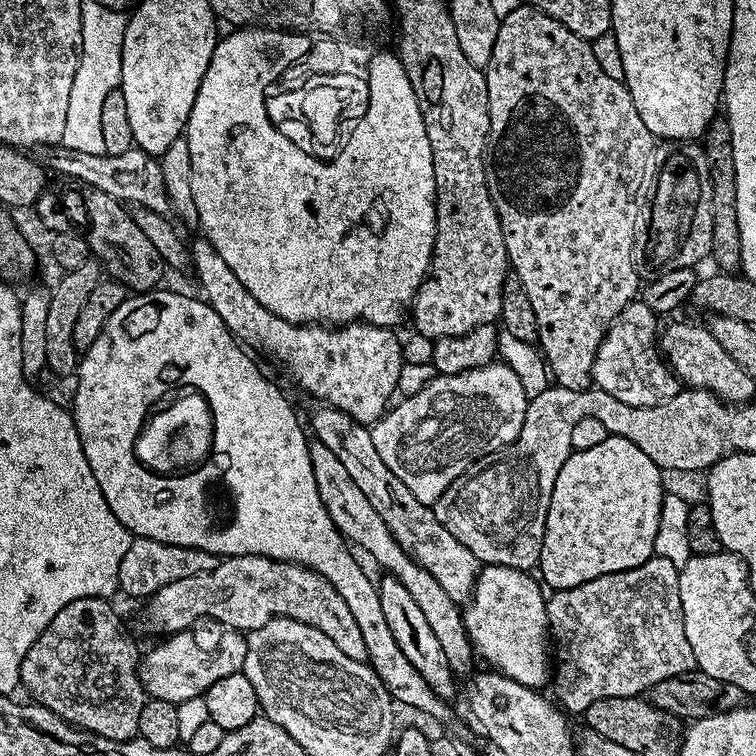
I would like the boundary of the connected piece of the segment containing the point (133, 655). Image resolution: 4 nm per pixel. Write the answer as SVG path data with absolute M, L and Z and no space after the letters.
M102 596L78 598L69 604L62 604L53 612L50 626L36 636L34 646L26 650L20 667L20 683L23 691L28 691L35 703L46 706L54 714L61 716L73 729L95 732L102 738L130 740L138 733L138 718L146 693L140 681L142 652L124 633L116 612L109 601Z

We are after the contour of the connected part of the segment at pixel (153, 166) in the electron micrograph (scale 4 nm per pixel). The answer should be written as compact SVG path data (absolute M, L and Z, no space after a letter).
M45 146L35 149L34 156L53 173L54 171L61 172L64 178L86 182L127 205L155 212L167 213L169 211L170 201L166 194L166 182L162 182L162 166L159 159L148 152L143 152L138 147L133 146L125 153L110 156L78 154L78 150L70 150L63 146Z

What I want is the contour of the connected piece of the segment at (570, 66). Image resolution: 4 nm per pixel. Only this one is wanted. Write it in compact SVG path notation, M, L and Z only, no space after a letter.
M527 2L521 3L519 8L510 10L510 14L503 16L498 30L498 39L494 41L494 54L490 54L490 62L484 69L484 77L486 78L486 94L488 95L488 109L490 110L490 130L488 131L488 146L484 158L484 169L486 170L486 186L490 190L490 198L494 202L494 206L500 215L500 225L502 226L502 234L506 242L506 250L508 251L508 263L514 269L514 275L522 282L522 286L526 286L526 295L530 298L530 306L534 306L534 318L538 318L538 334L540 335L538 347L548 365L548 371L551 379L557 385L566 390L578 390L581 392L583 388L592 384L592 367L594 366L594 358L598 354L598 346L604 341L604 335L607 334L609 326L616 320L616 316L628 304L637 299L638 293L641 291L642 278L636 272L636 267L632 261L632 250L636 243L638 235L638 217L641 215L641 205L636 205L636 199L641 199L642 193L652 187L652 179L654 178L654 170L656 165L652 162L652 153L656 151L657 141L650 134L650 130L646 130L646 122L642 122L641 116L638 115L638 109L634 107L634 98L630 98L630 90L625 86L623 80L615 80L602 70L602 66L598 64L594 58L594 50L591 43L584 40L578 34L574 34L570 30L566 30L566 26L562 26L562 22L558 22L550 14L540 12L537 8L532 8Z

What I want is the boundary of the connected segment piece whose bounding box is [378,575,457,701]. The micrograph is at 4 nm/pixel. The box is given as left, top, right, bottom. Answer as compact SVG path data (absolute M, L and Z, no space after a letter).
M385 575L383 579L384 581L381 579L378 584L382 614L386 617L386 623L390 625L390 634L394 634L394 642L398 642L402 654L406 654L406 658L410 658L410 666L414 666L418 670L418 674L422 674L422 678L426 678L426 682L432 687L434 694L441 696L446 701L451 701L452 695L456 692L455 682L457 683L457 681L454 679L452 667L446 662L446 653L442 651L442 642L438 642L438 637L434 634L434 629L430 627L430 622L426 622L426 614L422 614L418 602L414 602L410 590L406 590L406 586L402 586L402 582L398 582L390 575Z

